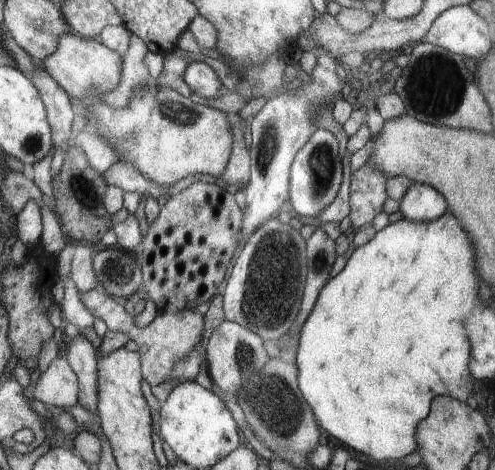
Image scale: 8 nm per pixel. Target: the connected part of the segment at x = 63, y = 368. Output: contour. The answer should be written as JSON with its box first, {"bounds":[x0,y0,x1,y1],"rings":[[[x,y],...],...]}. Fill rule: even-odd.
{"bounds":[24,356,77,408],"rings":[[[57,356],[39,374],[34,386],[28,385],[28,392],[24,396],[43,404],[66,408],[77,404],[77,392],[77,376],[66,358]]]}

